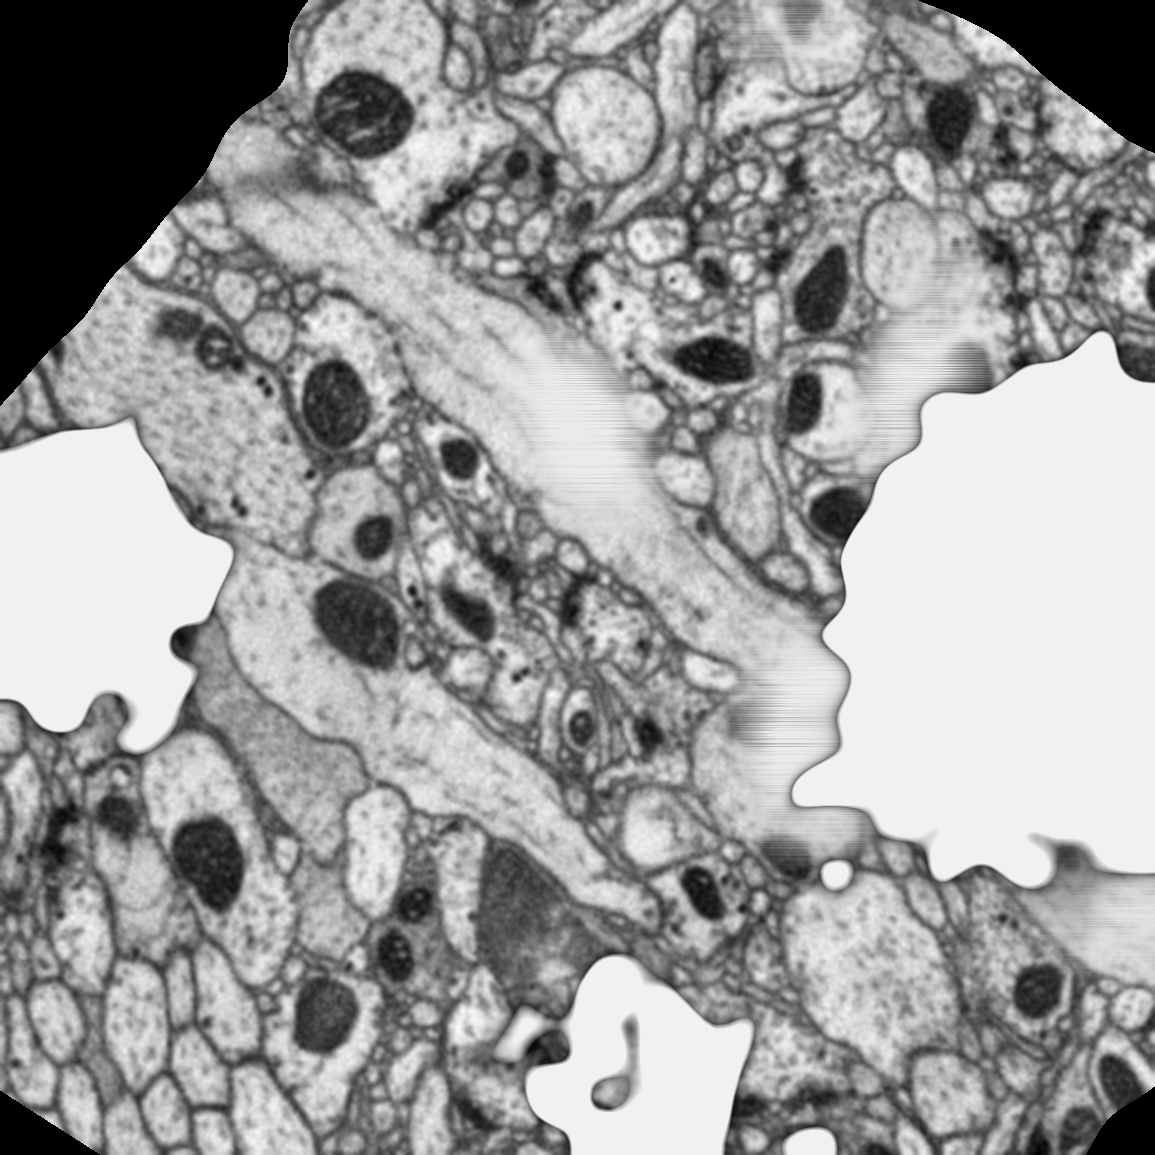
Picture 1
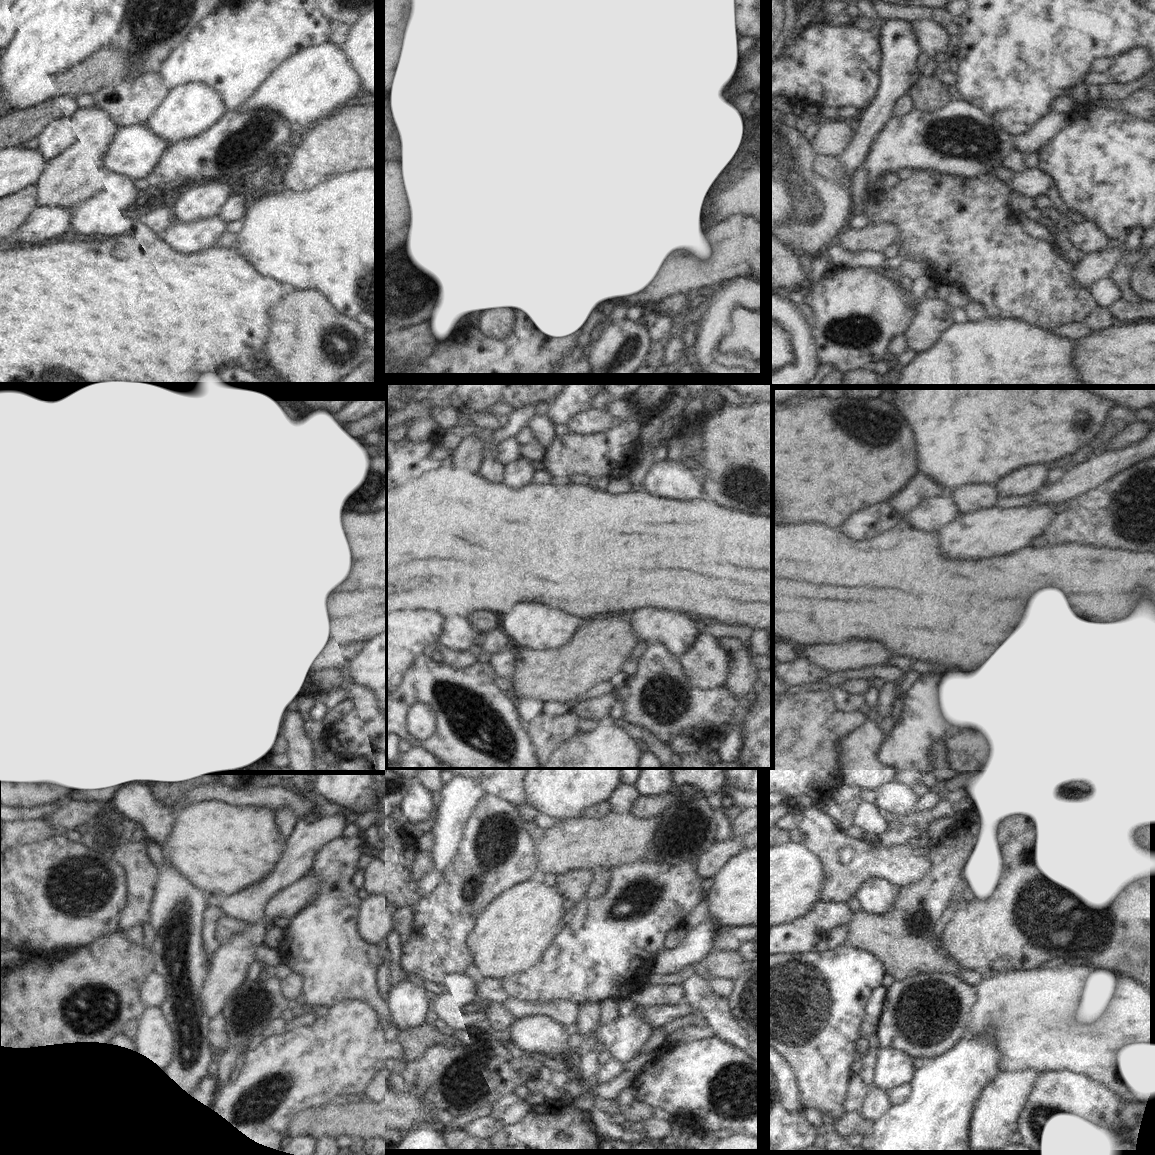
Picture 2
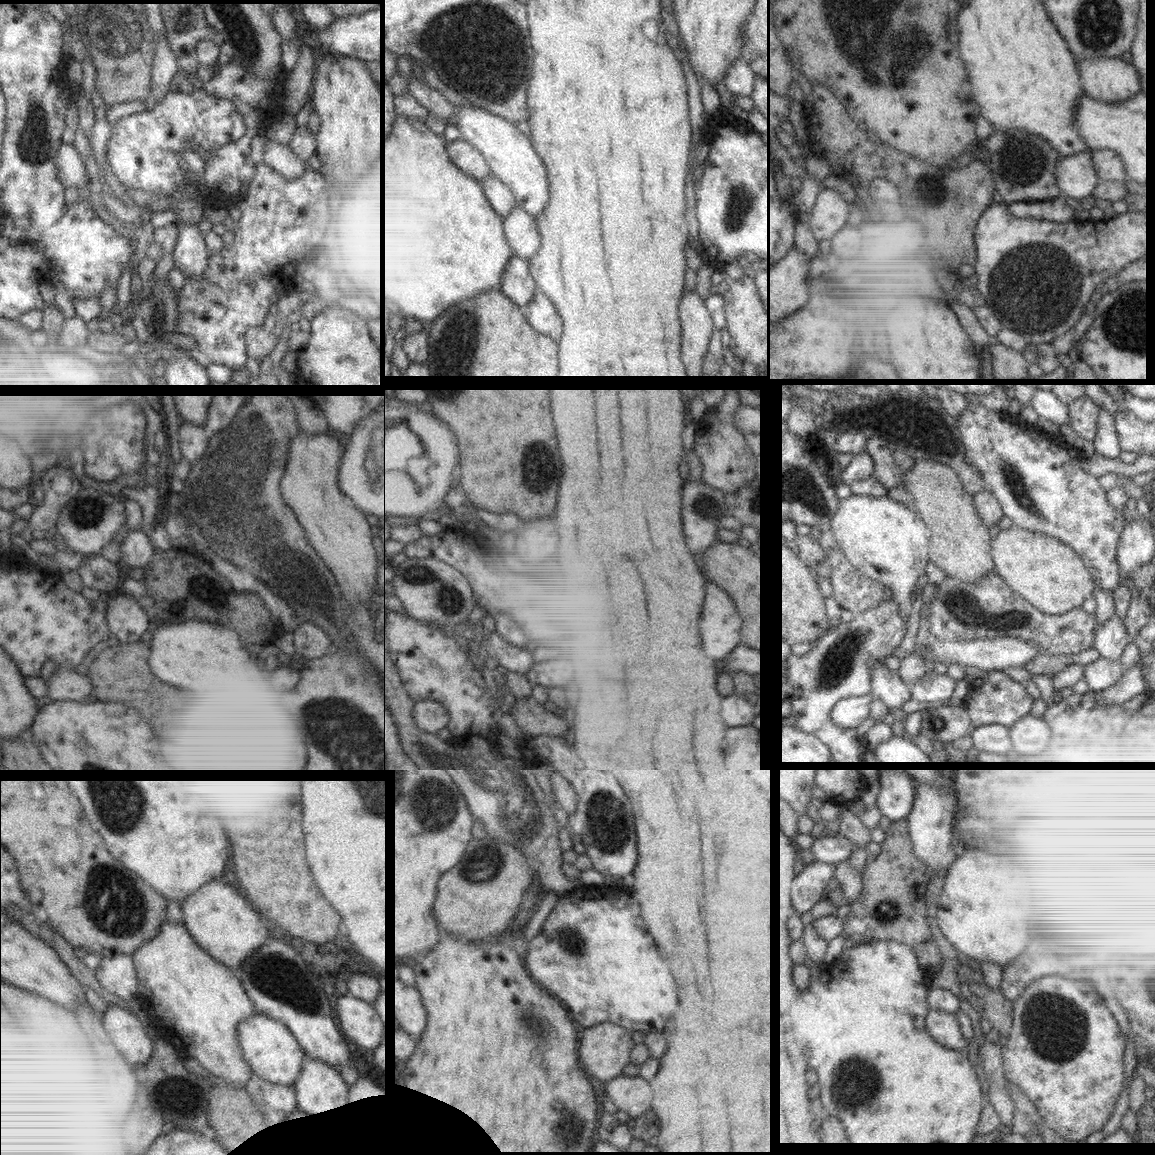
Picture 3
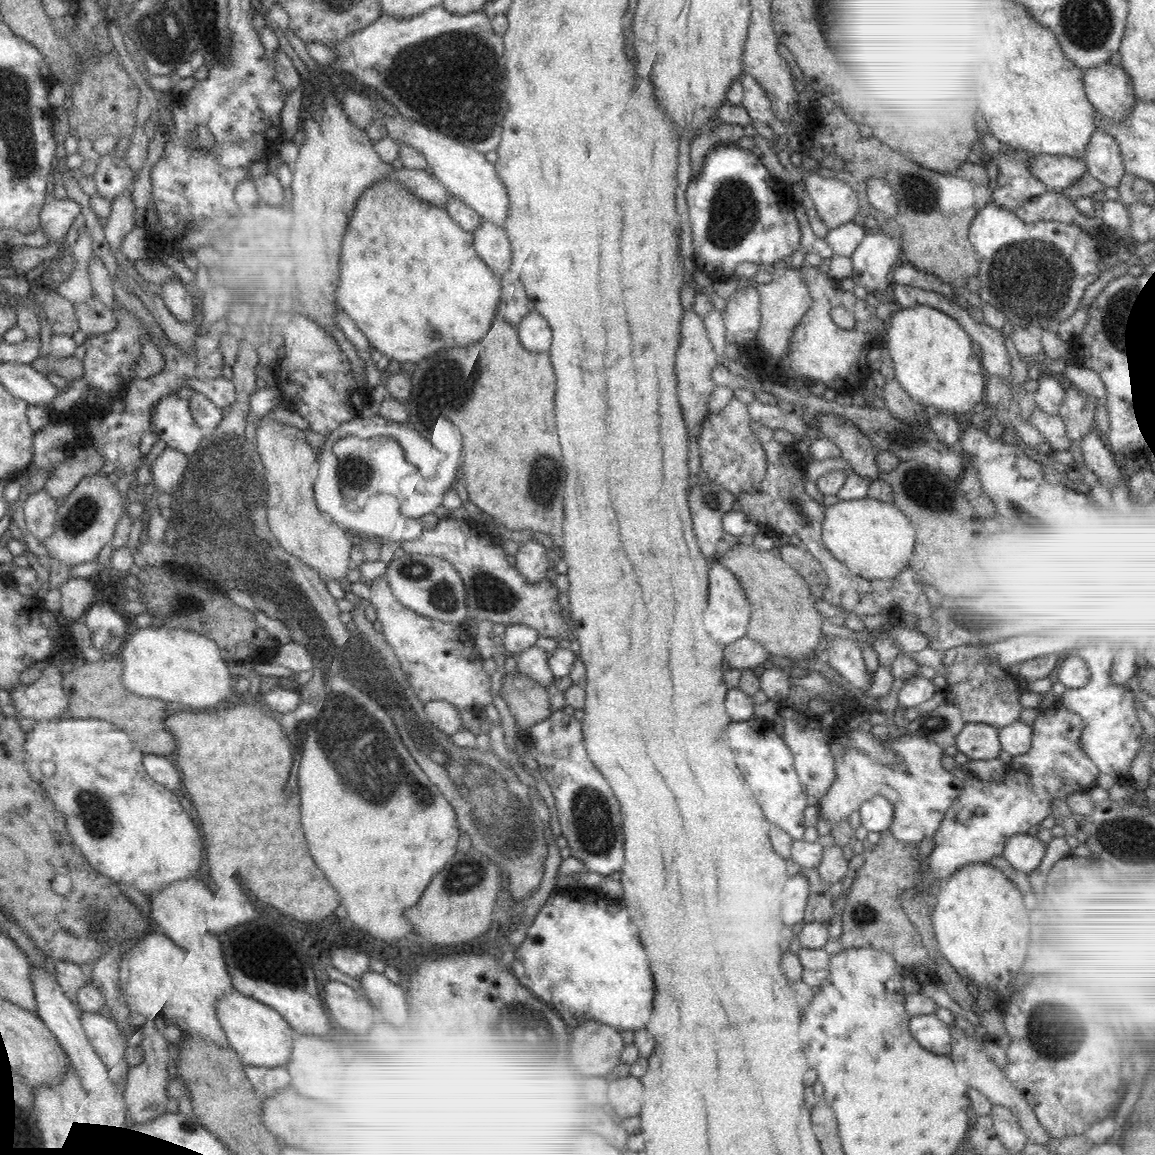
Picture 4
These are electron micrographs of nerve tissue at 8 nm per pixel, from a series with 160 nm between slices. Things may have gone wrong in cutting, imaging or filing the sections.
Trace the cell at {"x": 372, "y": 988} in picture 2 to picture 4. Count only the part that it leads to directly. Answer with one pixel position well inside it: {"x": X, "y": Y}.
{"x": 976, "y": 827}

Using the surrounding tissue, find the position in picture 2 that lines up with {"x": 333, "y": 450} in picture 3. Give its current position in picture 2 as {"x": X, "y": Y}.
{"x": 791, "y": 277}

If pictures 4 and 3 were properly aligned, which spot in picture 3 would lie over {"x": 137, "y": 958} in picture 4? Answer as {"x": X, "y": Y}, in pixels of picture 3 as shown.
{"x": 151, "y": 940}

